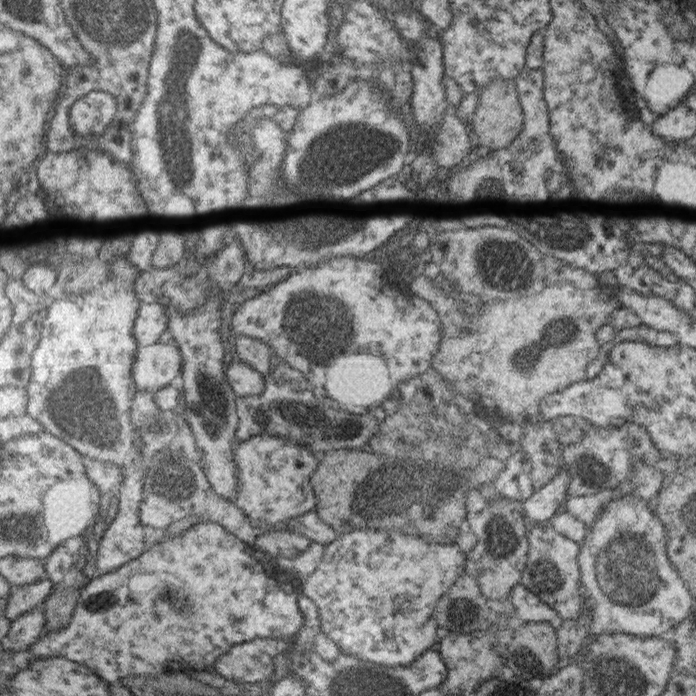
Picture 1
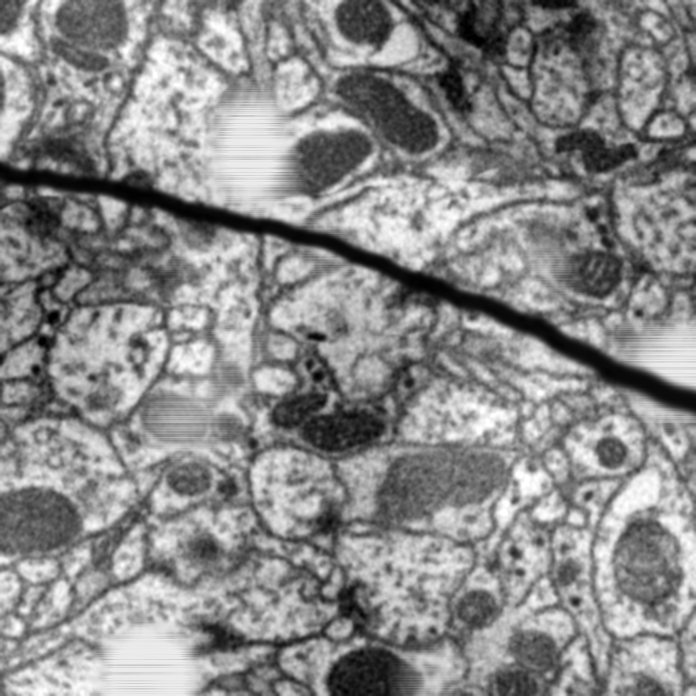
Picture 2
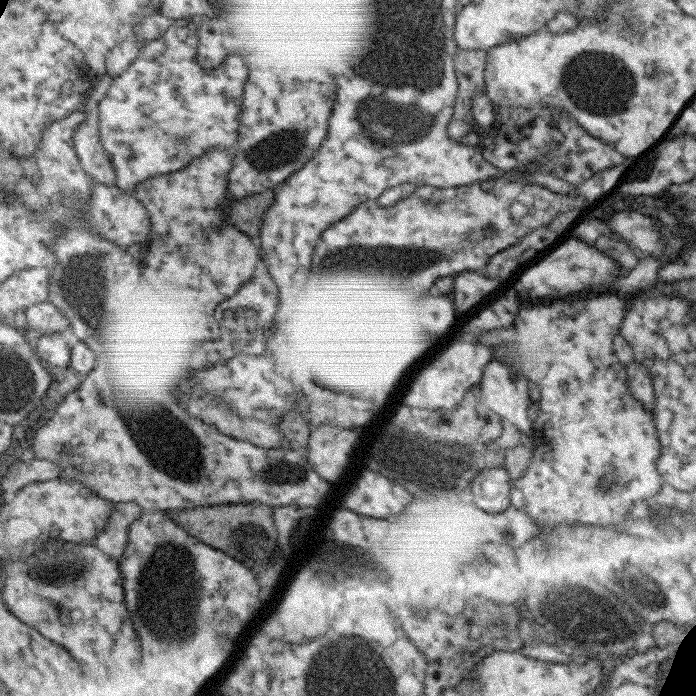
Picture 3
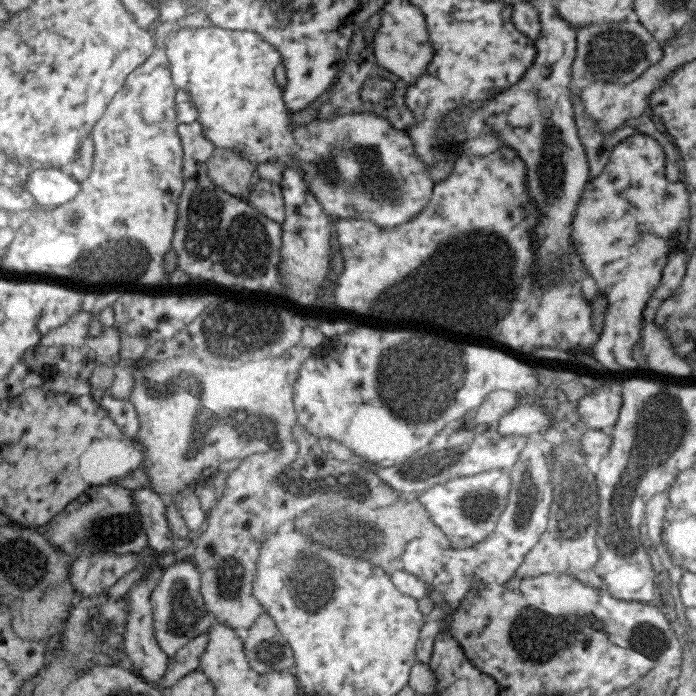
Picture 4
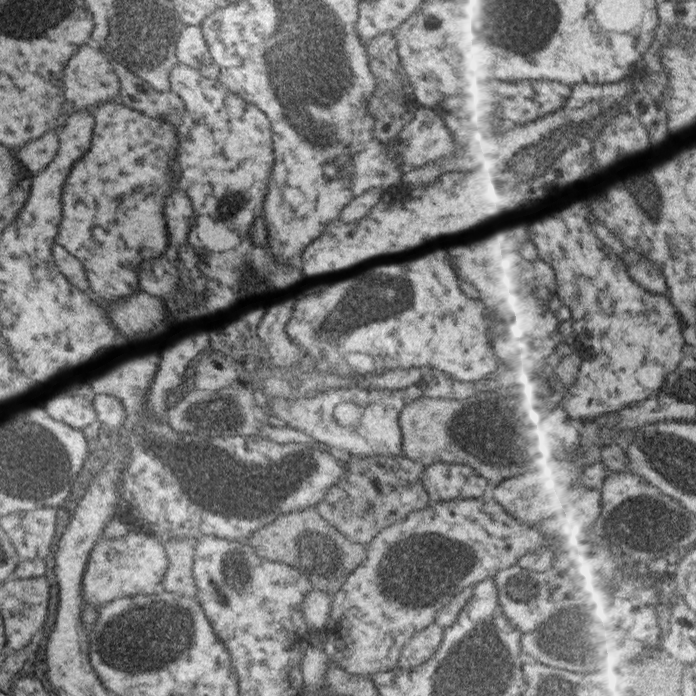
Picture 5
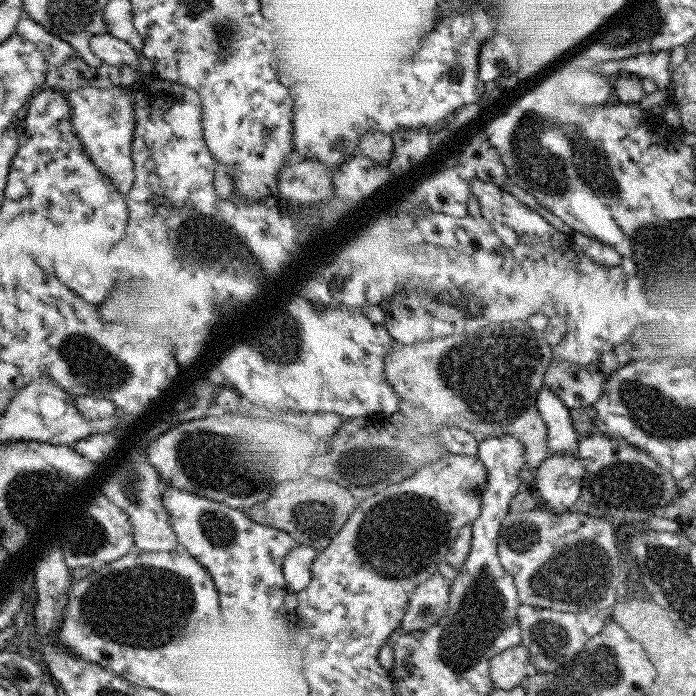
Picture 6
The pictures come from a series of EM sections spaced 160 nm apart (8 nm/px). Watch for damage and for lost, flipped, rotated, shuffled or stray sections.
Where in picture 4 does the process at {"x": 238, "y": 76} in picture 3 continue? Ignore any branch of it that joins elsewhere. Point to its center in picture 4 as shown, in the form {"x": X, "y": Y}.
{"x": 628, "y": 219}

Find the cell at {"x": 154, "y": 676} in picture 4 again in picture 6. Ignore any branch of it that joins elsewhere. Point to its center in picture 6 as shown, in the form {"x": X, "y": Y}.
{"x": 561, "y": 479}

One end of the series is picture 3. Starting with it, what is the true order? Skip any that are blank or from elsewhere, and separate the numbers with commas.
3, 5, 6, 4, 1, 2

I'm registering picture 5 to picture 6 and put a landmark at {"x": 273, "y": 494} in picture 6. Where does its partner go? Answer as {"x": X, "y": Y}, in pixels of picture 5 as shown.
{"x": 289, "y": 525}

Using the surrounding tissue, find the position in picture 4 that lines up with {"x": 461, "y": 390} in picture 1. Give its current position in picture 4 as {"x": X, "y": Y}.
{"x": 283, "y": 440}

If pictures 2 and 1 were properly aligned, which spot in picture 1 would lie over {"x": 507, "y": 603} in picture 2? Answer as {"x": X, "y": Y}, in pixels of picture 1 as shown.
{"x": 490, "y": 609}

